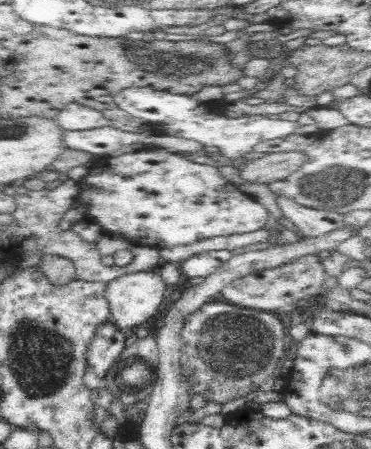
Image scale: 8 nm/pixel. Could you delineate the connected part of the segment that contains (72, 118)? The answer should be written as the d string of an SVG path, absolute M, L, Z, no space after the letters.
M78 103L66 105L54 120L66 131L96 129L110 125L108 119L102 117L102 113Z

